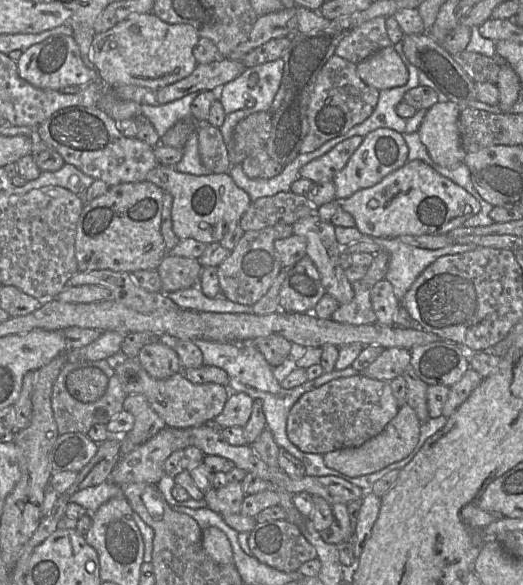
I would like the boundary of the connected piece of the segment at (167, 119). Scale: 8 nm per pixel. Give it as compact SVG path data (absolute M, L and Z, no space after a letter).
M190 93L180 99L158 106L144 104L141 107L141 114L152 123L158 135L162 137L179 121L192 120L195 122L191 105L197 94Z

